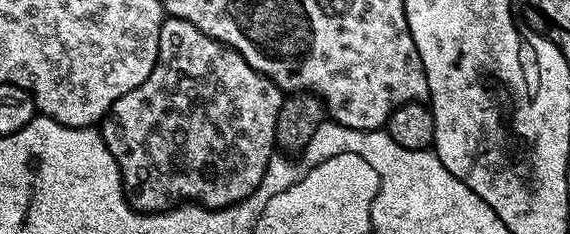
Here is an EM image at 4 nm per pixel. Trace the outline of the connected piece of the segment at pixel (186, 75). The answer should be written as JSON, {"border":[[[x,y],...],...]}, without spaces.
{"border":[[[169,18],[161,25],[156,66],[141,85],[135,90],[123,94],[123,98],[119,98],[109,107],[109,112],[100,121],[99,131],[101,137],[107,142],[107,150],[111,150],[111,154],[119,166],[125,196],[137,211],[166,212],[168,208],[176,208],[178,204],[186,202],[201,204],[204,208],[226,208],[246,200],[257,189],[259,182],[263,182],[263,174],[267,170],[269,160],[275,154],[277,143],[275,122],[279,118],[282,99],[283,93],[280,88],[275,86],[275,82],[271,82],[262,72],[256,72],[235,49],[220,44],[215,38],[203,34],[203,30],[191,26],[191,22]]]}

